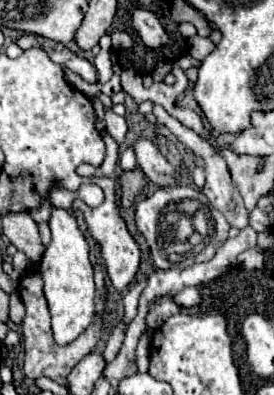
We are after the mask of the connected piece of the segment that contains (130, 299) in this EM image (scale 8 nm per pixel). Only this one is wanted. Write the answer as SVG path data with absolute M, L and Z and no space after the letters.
M146 278L138 280L134 288L130 288L130 292L124 296L124 322L130 322L134 316L136 316L136 308L138 308L138 300L140 300L140 294L142 294L142 288L146 286Z

